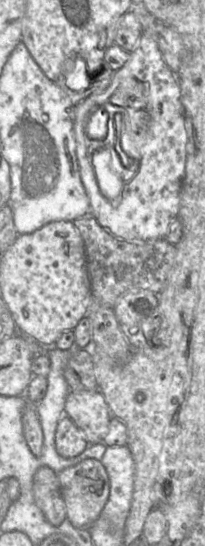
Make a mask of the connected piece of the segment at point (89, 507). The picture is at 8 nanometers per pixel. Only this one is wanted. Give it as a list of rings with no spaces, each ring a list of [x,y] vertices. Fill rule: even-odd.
[[[94,458],[85,459],[58,473],[67,519],[74,527],[89,528],[100,516],[110,494],[110,480],[104,465]]]

